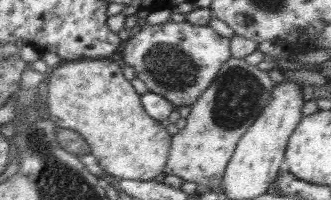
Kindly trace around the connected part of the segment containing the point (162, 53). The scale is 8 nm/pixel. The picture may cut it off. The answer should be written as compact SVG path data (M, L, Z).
M169 22L156 25L144 24L143 28L127 40L123 48L123 62L131 66L136 77L142 80L149 92L166 98L178 110L180 106L191 106L200 94L213 82L225 62L232 58L230 38L219 35L209 25L194 25L190 22Z

